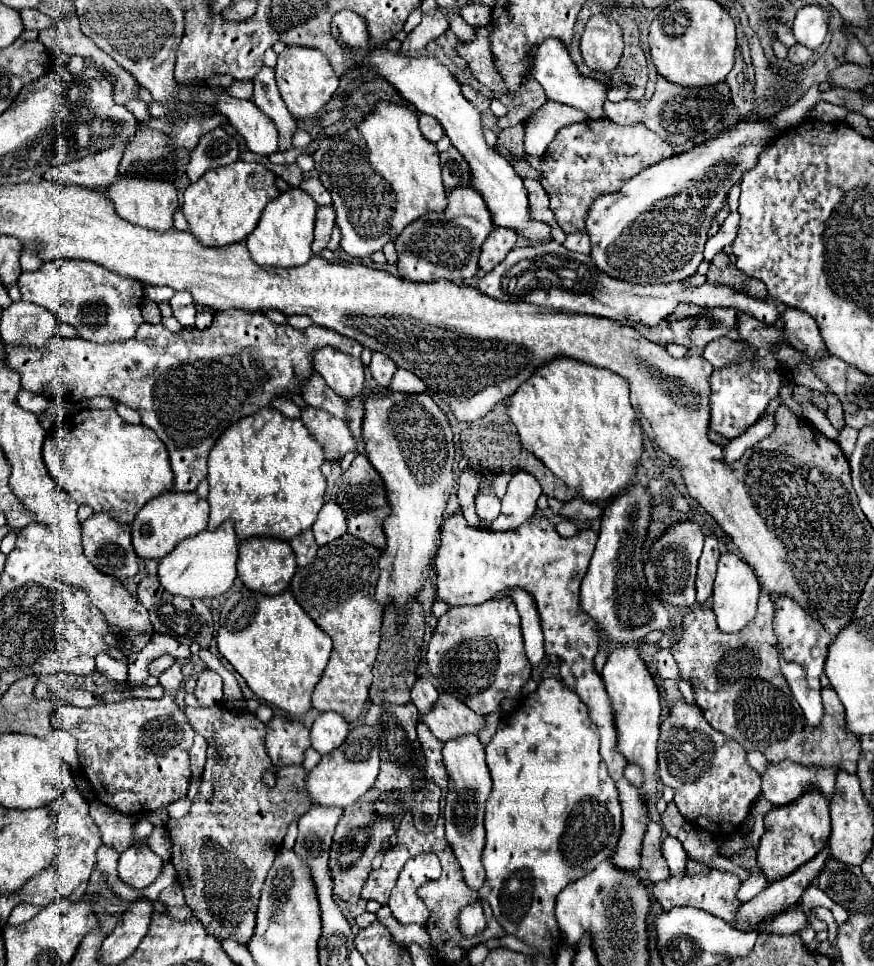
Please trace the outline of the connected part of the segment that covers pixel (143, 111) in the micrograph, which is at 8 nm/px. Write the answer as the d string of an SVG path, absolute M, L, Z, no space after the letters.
M129 100L129 102L125 102L125 108L131 110L137 116L137 120L145 120L149 116L143 100Z

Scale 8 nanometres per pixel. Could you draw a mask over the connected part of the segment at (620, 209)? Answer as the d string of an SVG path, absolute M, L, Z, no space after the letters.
M745 118L719 136L645 168L621 192L595 200L587 216L595 266L633 284L691 278L703 262L707 232L731 186L741 182L743 174L757 164L763 148L771 146L779 134L769 118Z

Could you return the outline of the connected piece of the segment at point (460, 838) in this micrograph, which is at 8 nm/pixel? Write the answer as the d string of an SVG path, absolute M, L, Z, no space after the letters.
M463 736L445 742L443 760L449 774L449 792L445 806L445 838L453 848L455 858L463 870L465 882L469 888L479 890L485 884L485 868L481 862L481 852L485 846L485 800L491 792L491 776L485 764L485 748L481 746L477 736Z

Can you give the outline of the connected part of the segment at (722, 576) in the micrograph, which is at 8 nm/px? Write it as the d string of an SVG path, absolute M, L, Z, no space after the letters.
M721 554L717 566L717 578L713 586L713 612L717 616L717 624L723 632L739 632L747 622L753 620L759 598L759 580L751 566L737 554Z

